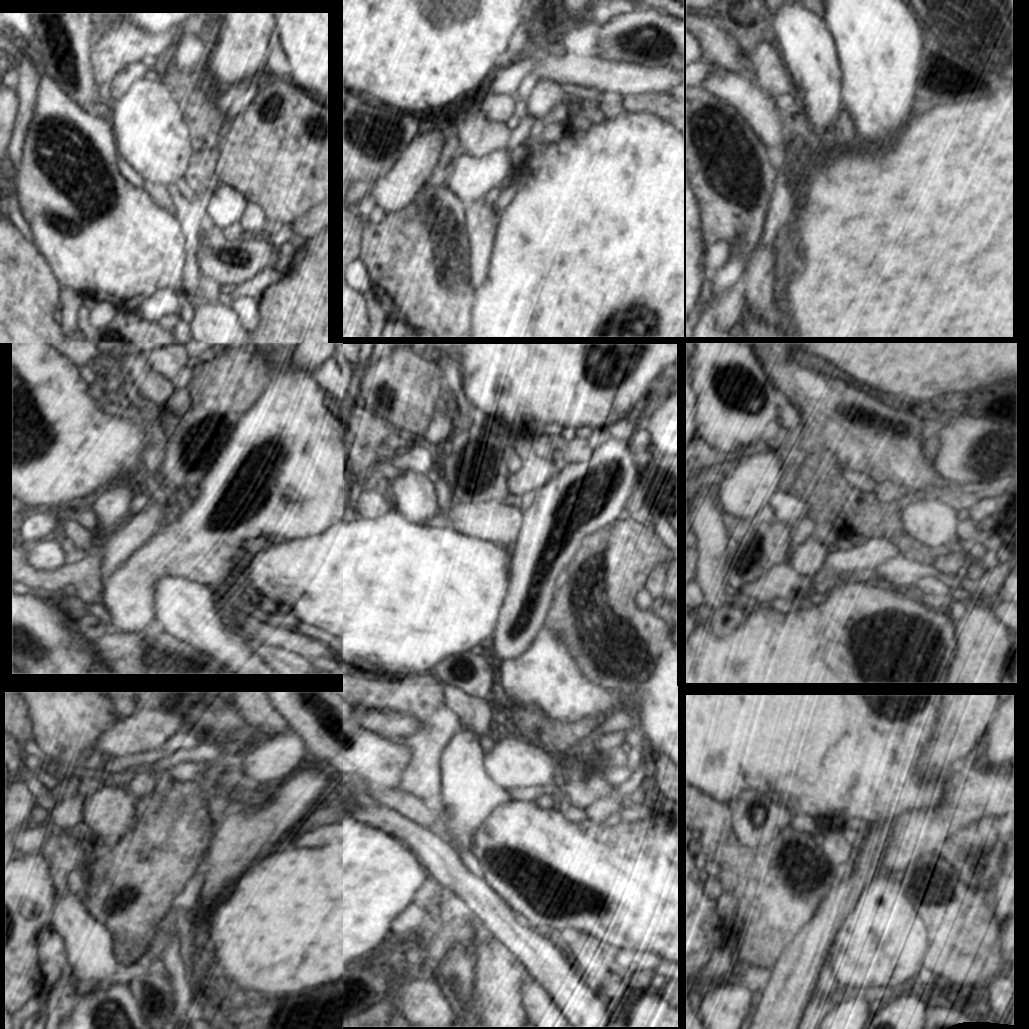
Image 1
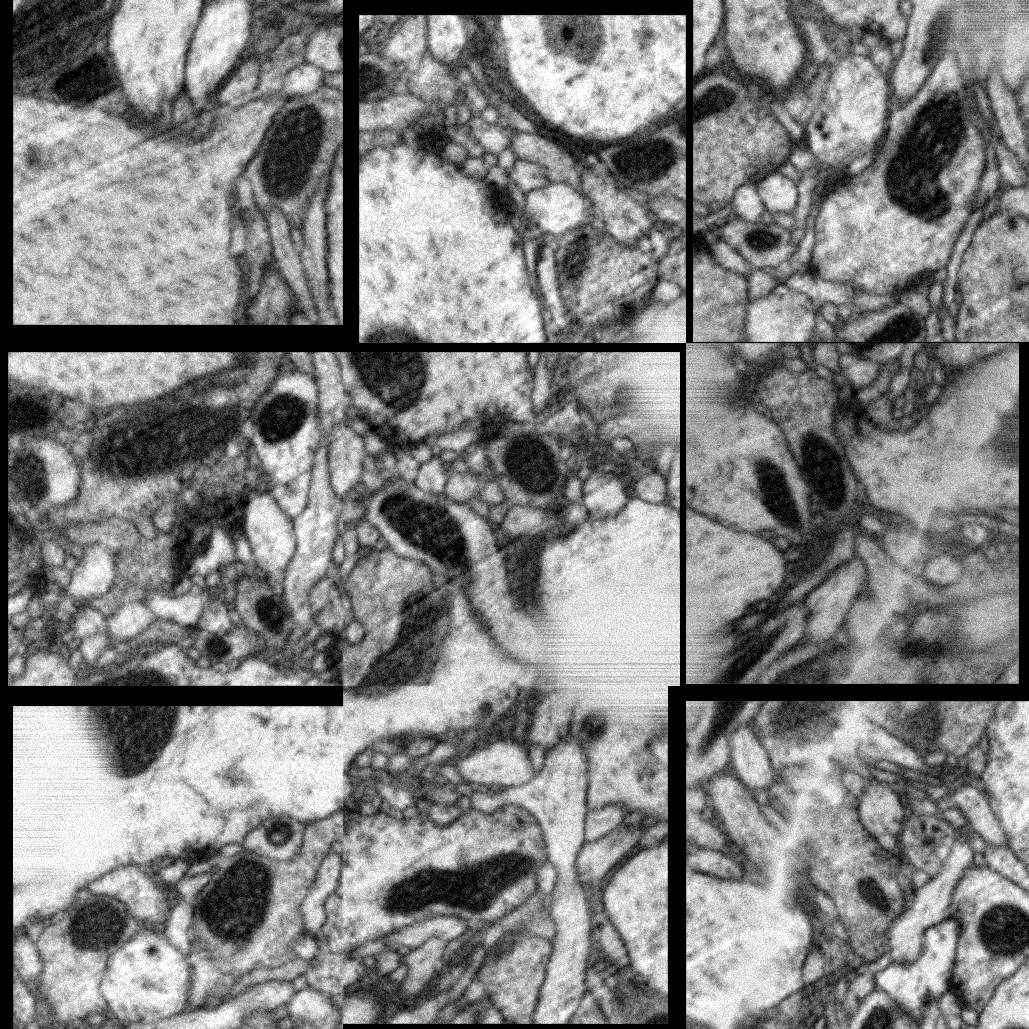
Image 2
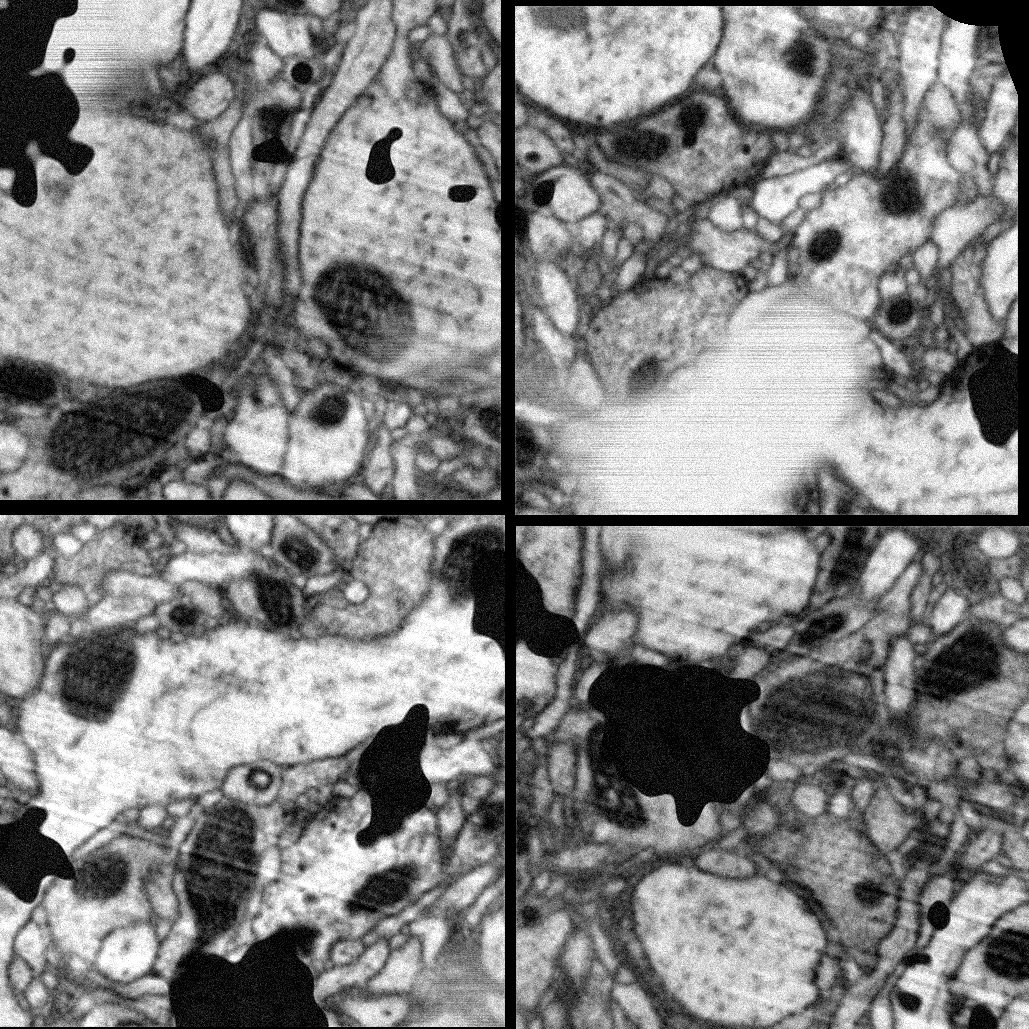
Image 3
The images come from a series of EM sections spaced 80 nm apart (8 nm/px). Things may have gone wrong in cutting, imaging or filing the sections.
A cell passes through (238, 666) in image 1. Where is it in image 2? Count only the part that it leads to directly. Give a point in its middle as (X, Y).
(826, 606)

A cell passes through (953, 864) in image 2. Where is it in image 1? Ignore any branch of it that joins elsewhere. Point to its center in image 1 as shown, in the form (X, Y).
(89, 944)

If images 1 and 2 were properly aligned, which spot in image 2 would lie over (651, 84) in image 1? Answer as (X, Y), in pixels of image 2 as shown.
(375, 124)

